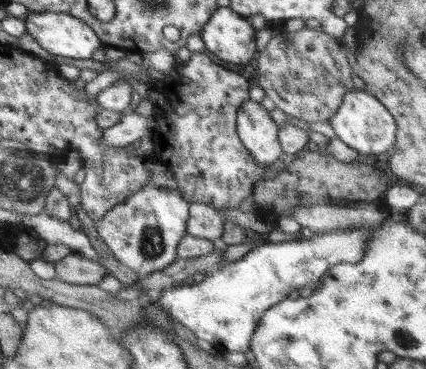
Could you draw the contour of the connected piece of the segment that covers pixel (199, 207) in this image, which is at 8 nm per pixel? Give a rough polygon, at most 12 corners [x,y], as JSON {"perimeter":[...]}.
{"perimeter":[[207,203],[189,204],[187,234],[214,241],[225,218]]}

